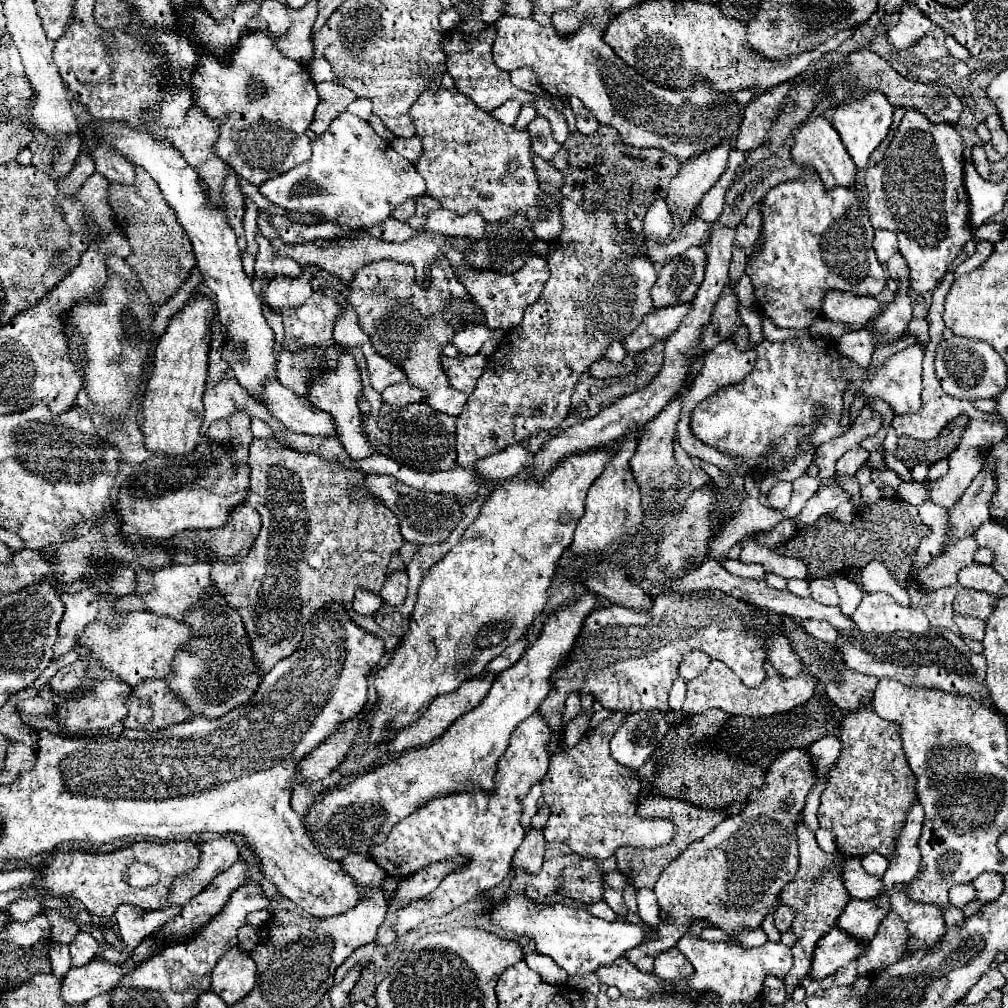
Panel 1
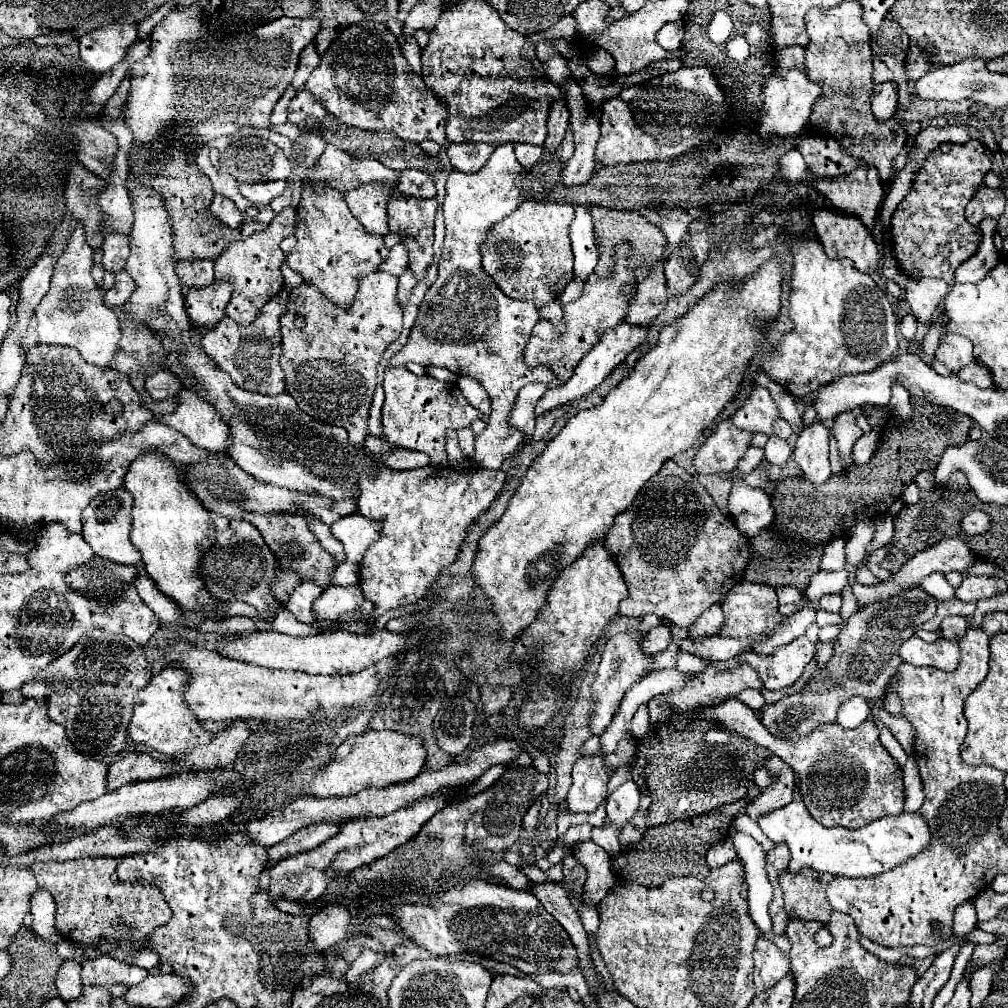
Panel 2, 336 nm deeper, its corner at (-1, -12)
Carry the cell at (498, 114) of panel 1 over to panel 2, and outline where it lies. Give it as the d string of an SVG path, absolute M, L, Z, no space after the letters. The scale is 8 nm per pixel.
M510 142L496 146L488 162L476 172L476 174L462 174L462 172L452 172L446 182L446 198L444 198L444 218L446 218L446 240L442 246L442 258L438 264L438 280L430 286L430 290L424 296L424 302L420 306L420 318L422 320L422 330L412 330L408 344L406 344L406 358L410 362L422 364L422 366L442 366L458 376L470 376L480 382L480 386L488 392L488 396L494 402L494 416L488 418L486 428L476 436L474 440L474 462L480 464L480 468L492 468L500 470L504 458L514 454L518 446L524 442L524 436L518 432L512 432L508 426L508 414L512 410L512 404L516 400L518 390L528 384L528 382L544 382L550 384L554 380L554 372L546 366L536 366L530 368L524 362L524 348L528 344L528 338L532 334L534 324L542 318L540 310L532 302L518 302L506 298L502 290L496 286L496 282L484 272L482 268L482 250L480 246L488 238L488 230L492 230L494 224L498 224L502 218L512 214L520 202L528 198L536 198L534 190L530 188L532 180L542 180L544 182L544 192L548 188L556 186L560 182L564 166L554 160L540 162L532 168L524 168L516 156L514 148Z

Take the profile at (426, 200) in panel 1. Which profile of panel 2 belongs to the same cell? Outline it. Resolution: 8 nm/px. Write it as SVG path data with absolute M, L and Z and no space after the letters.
M392 194L388 202L388 228L390 232L396 232L402 240L402 244L408 248L408 268L416 276L418 282L424 280L428 266L432 264L432 242L434 242L434 214L436 214L436 198L422 200L422 198L410 198L404 194Z

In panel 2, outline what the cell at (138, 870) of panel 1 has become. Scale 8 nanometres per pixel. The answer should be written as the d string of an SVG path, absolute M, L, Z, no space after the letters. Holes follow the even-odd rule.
M90 856L70 862L34 862L30 868L40 888L46 888L56 900L56 928L62 938L82 944L86 958L94 960L102 956L98 942L104 938L116 940L116 948L108 952L118 962L132 964L132 954L150 946L150 932L162 924L168 924L172 910L166 904L158 886L150 882L124 882L112 880L117 859L110 856ZM82 884L82 886L78 886ZM114 922L128 928L128 934L120 936L114 930Z

